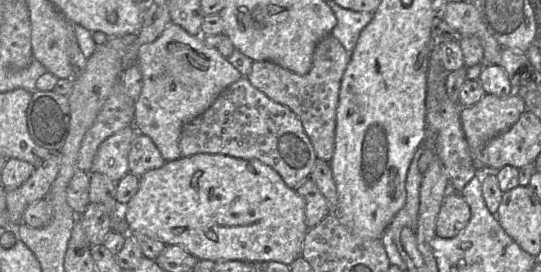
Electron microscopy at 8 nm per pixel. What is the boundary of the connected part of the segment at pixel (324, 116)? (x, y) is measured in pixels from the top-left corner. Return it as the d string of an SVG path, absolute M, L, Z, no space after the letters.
M329 34L318 42L312 67L304 75L296 74L272 61L253 61L247 76L250 83L269 99L288 107L303 124L317 159L330 162L335 148L336 109L341 80L350 57L341 42Z

